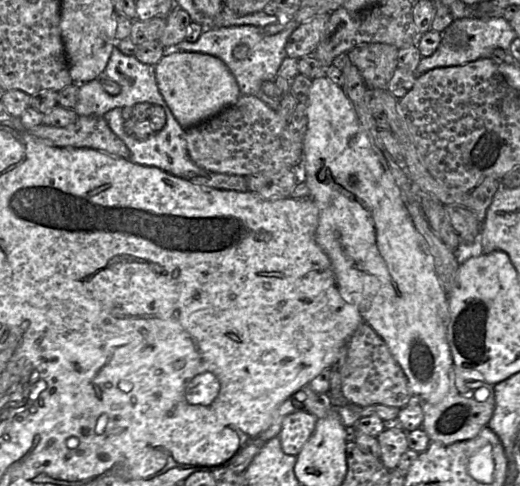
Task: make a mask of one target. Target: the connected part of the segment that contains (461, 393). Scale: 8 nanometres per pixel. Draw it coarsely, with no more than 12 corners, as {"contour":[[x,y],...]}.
{"contour":[[449,371],[440,402],[420,399],[422,428],[444,444],[474,438],[495,408],[494,386],[473,390]]}

